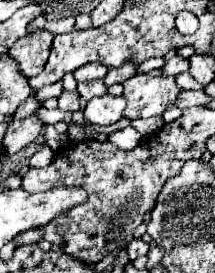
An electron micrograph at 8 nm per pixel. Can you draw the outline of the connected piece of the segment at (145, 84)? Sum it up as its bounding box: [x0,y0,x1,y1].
[124,70,180,120]

